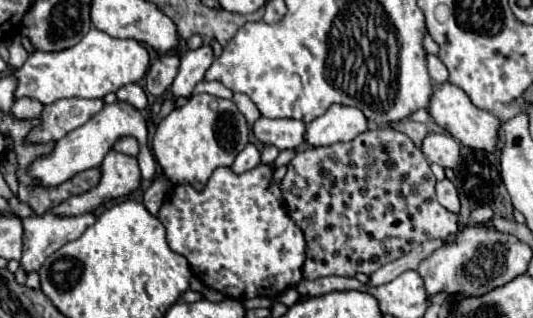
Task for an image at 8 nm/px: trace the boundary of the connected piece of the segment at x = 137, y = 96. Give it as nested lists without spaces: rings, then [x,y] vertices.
[[[139,84],[121,86],[117,90],[117,100],[119,102],[127,102],[127,104],[135,106],[137,110],[145,110],[147,108],[147,94],[143,92],[143,88]]]

